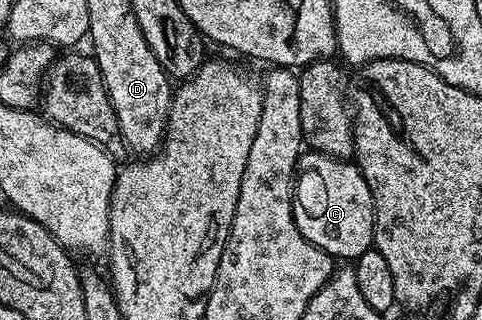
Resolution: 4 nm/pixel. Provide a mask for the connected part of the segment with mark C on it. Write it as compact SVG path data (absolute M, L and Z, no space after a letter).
M304 151L297 165L291 209L303 237L333 258L354 262L374 245L373 194L369 182L365 182L363 171L351 160L335 160L319 152Z

